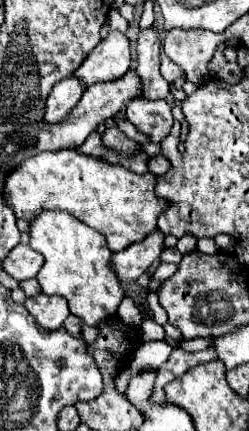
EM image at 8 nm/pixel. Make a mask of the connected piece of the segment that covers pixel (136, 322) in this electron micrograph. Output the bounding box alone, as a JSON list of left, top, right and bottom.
[117,296,141,330]

